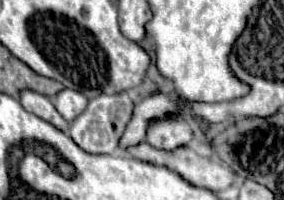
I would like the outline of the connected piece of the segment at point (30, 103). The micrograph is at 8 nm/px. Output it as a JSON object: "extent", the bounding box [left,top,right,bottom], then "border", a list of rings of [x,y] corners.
{"extent":[19,90,69,130],"border":[[[21,90],[19,102],[21,102],[21,106],[23,106],[27,112],[31,112],[31,114],[35,114],[35,116],[47,120],[47,122],[51,122],[51,124],[57,126],[59,130],[67,130],[69,124],[67,124],[67,122],[63,120],[63,116],[55,110],[51,98],[43,96],[43,94],[39,94],[39,92],[33,92],[33,90]]]}

